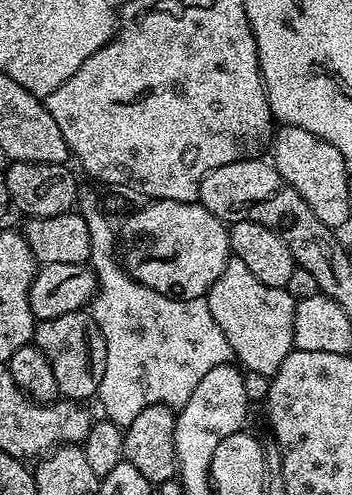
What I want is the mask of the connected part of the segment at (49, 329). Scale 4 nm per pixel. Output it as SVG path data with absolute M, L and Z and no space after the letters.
M90 312L57 315L57 319L38 322L33 344L43 352L49 367L53 367L60 398L83 403L86 397L94 398L98 394L101 375L105 375L105 339Z

